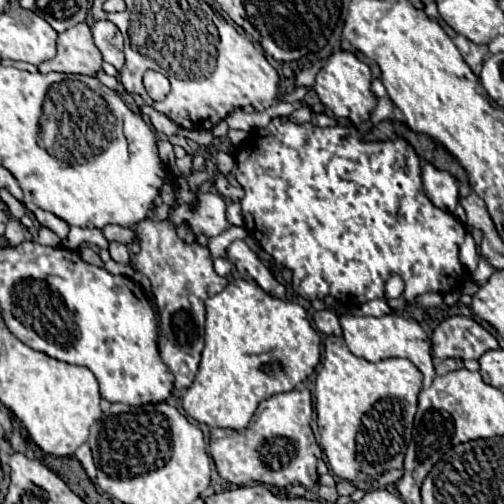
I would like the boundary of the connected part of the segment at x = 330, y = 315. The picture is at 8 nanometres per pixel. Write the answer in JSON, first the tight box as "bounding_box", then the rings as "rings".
{"bounding_box":[314,310,342,336],"rings":[[[320,310],[314,312],[314,324],[320,332],[324,334],[332,334],[332,336],[342,336],[342,328],[340,328],[340,320],[338,314],[334,314],[332,310]]]}

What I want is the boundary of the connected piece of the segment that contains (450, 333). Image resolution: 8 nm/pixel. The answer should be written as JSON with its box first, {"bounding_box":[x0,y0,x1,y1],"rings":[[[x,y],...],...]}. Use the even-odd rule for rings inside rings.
{"bounding_box":[432,316,498,360],"rings":[[[452,316],[446,318],[432,336],[432,352],[434,358],[446,360],[446,358],[480,358],[484,352],[498,348],[496,338],[486,332],[478,322],[464,318],[464,316]]]}

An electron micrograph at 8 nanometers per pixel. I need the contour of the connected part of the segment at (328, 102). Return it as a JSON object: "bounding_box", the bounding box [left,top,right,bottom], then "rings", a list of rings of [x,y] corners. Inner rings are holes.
{"bounding_box":[314,52,378,126],"rings":[[[336,52],[328,58],[328,64],[318,72],[314,90],[320,98],[320,102],[326,108],[330,108],[336,118],[348,118],[352,124],[358,126],[358,124],[370,120],[370,114],[374,112],[374,108],[378,104],[378,98],[370,90],[370,86],[372,86],[370,68],[350,52]]]}

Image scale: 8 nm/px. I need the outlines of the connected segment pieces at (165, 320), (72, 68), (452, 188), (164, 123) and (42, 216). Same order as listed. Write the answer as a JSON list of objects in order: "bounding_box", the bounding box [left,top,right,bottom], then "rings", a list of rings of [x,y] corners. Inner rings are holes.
[{"bounding_box":[132,218,228,390],"rings":[[[152,218],[142,220],[136,226],[140,230],[140,254],[132,256],[132,266],[136,272],[148,276],[152,284],[152,294],[158,306],[160,316],[160,356],[164,364],[172,370],[176,382],[176,390],[186,390],[192,386],[200,354],[204,350],[204,322],[206,322],[206,308],[204,300],[212,294],[218,294],[226,288],[228,280],[218,276],[212,266],[212,254],[208,248],[194,244],[184,244],[170,222],[154,222]]]},{"bounding_box":[38,22,102,76],"rings":[[[82,22],[58,34],[58,54],[52,60],[42,62],[38,70],[42,74],[66,72],[86,76],[96,76],[98,72],[102,72],[102,54],[94,44],[90,26]]]},{"bounding_box":[422,164,458,212],"rings":[[[424,164],[422,170],[422,182],[424,192],[430,198],[430,202],[446,212],[454,212],[458,206],[458,182],[448,172],[442,172],[434,168],[432,164]]]},{"bounding_box":[140,106,178,136],"rings":[[[142,106],[140,108],[140,112],[144,114],[144,116],[148,116],[150,118],[150,122],[152,122],[152,126],[156,128],[156,132],[162,132],[162,134],[166,134],[166,136],[172,136],[172,134],[176,134],[178,132],[178,124],[174,124],[168,116],[164,116],[164,114],[160,114],[158,110],[154,110],[152,106]]]},{"bounding_box":[34,208,70,240],"rings":[[[36,208],[34,216],[36,216],[36,220],[40,222],[40,226],[50,228],[54,234],[58,234],[62,240],[66,240],[68,230],[70,230],[70,226],[68,226],[66,222],[62,222],[58,216],[54,216],[54,214],[50,214],[50,212],[44,212],[44,210],[40,210],[40,208]]]}]

